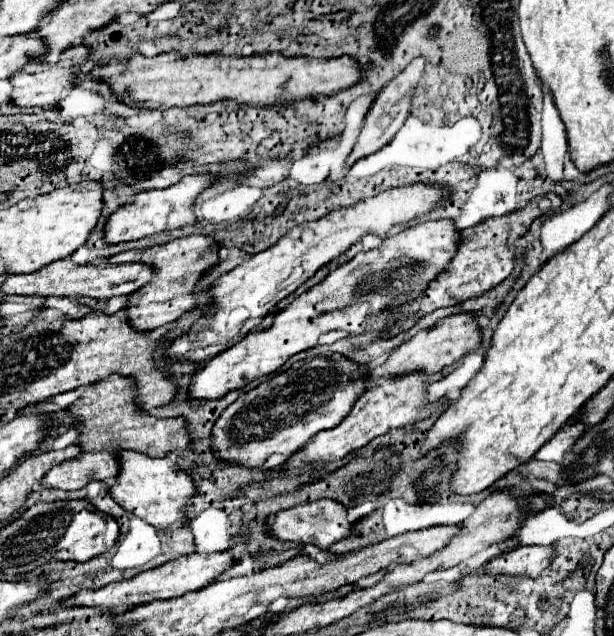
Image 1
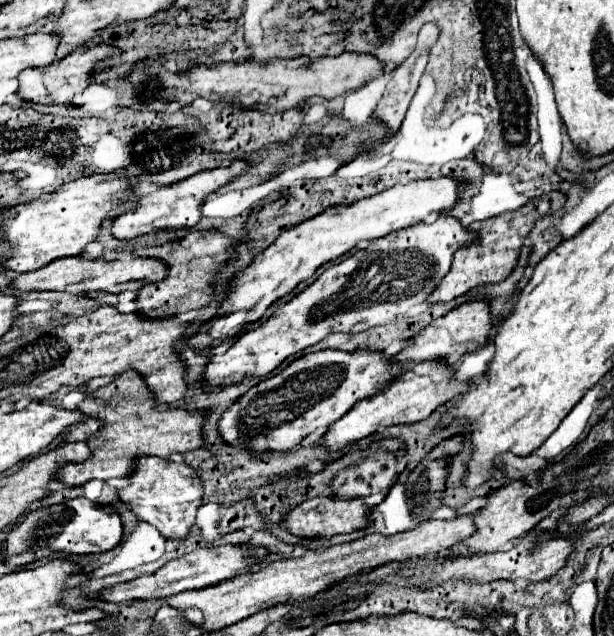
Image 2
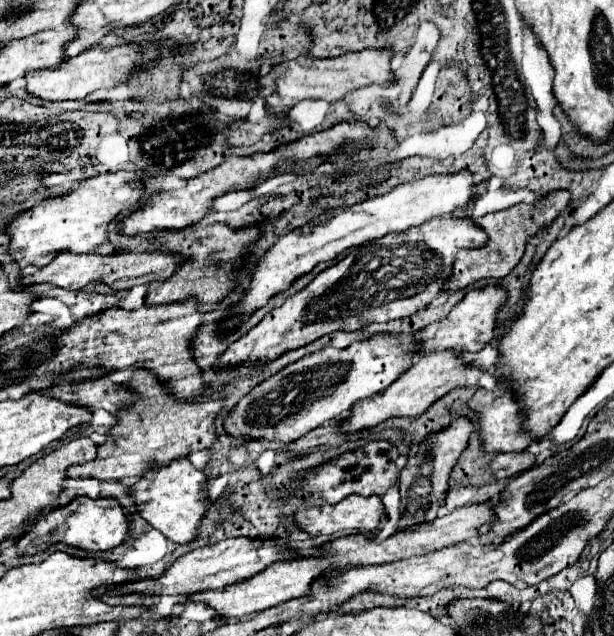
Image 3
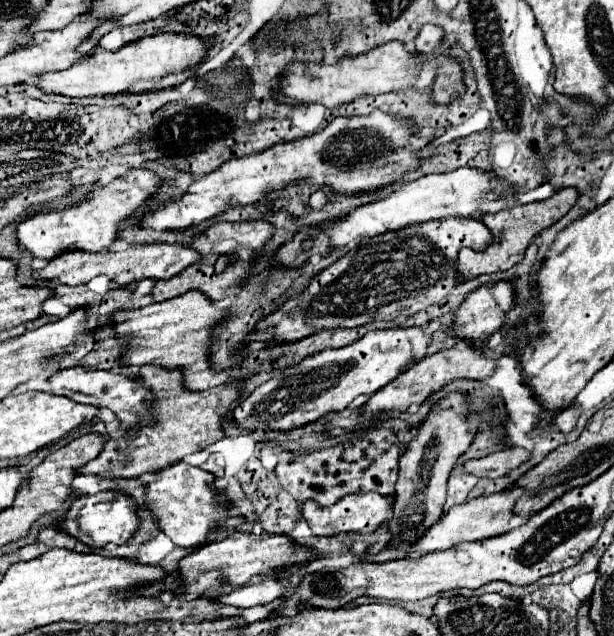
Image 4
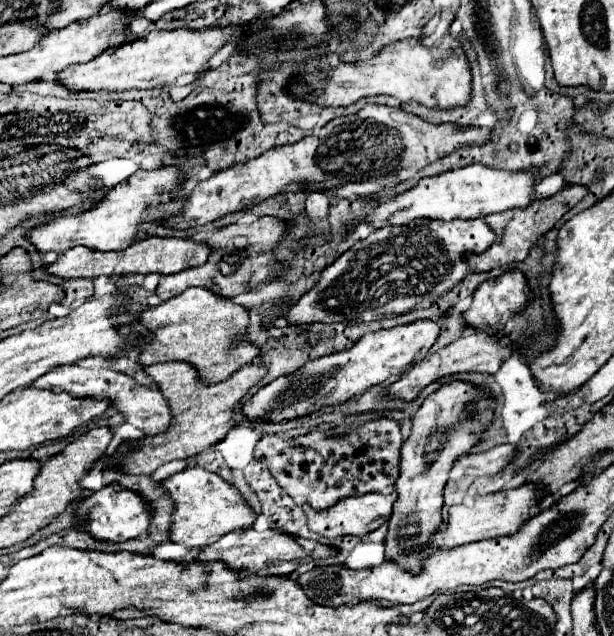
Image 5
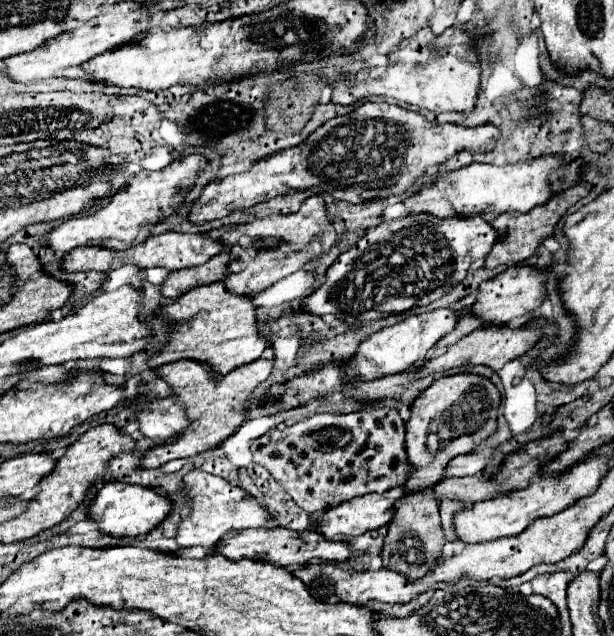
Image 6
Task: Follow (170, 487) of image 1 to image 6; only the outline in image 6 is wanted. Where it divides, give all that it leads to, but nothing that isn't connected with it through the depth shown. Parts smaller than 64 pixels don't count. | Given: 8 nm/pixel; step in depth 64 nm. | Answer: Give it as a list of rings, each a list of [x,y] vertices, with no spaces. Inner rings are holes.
[[[194,470],[184,476],[184,488],[190,492],[194,502],[190,506],[190,516],[186,516],[178,528],[176,542],[182,548],[202,546],[206,550],[206,554],[214,554],[214,552],[218,552],[218,542],[228,532],[244,530],[244,528],[276,526],[276,522],[272,520],[274,516],[268,514],[268,510],[258,502],[258,498],[248,494],[244,488],[226,482],[220,476]]]

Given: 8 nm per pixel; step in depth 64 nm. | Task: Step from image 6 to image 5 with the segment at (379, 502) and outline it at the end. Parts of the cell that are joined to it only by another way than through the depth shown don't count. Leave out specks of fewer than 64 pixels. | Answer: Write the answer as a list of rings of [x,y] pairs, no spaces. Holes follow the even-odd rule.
[[[396,492],[384,496],[384,494],[364,494],[364,496],[352,496],[352,498],[344,498],[338,504],[334,504],[332,508],[326,510],[312,510],[304,506],[304,512],[308,516],[308,528],[324,538],[336,538],[336,536],[344,536],[344,534],[352,534],[352,536],[364,536],[376,528],[380,528],[382,524],[386,524],[392,516],[392,504],[396,500]]]

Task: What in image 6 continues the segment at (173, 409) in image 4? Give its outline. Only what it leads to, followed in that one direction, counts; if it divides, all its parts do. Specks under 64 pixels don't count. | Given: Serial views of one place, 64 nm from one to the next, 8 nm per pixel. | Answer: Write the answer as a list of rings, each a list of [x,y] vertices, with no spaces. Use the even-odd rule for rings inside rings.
[[[260,358],[250,364],[238,366],[224,376],[218,376],[212,366],[202,364],[198,360],[176,360],[156,368],[156,372],[172,386],[174,394],[178,396],[178,402],[186,406],[186,412],[192,424],[186,434],[180,434],[162,444],[154,444],[142,460],[144,468],[160,468],[172,458],[188,458],[188,456],[200,454],[208,448],[222,444],[228,436],[232,436],[234,428],[246,420],[246,404],[248,404],[246,400],[250,398],[254,388],[270,376],[272,360]]]

